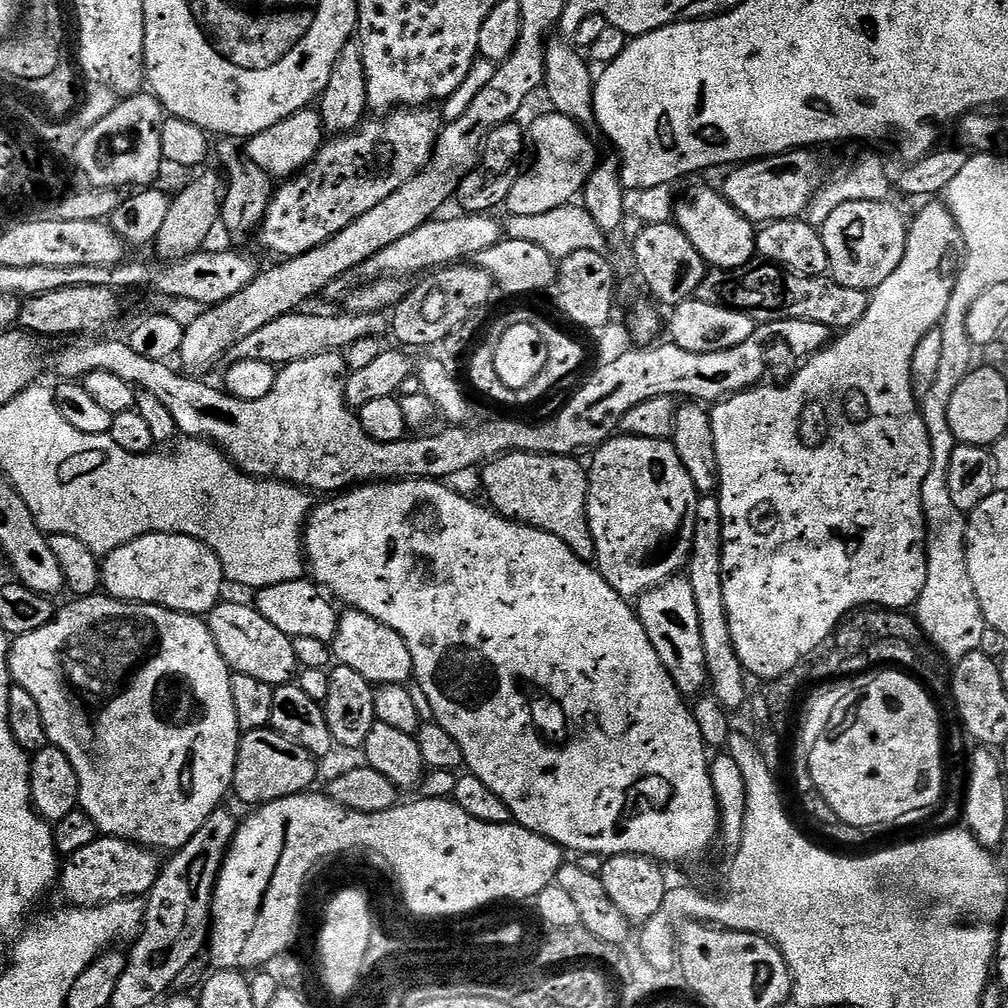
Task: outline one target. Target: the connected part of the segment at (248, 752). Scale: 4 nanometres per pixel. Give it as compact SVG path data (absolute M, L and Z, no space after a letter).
M271 728L241 735L232 792L239 800L259 806L278 798L296 796L317 783L318 762L308 751Z

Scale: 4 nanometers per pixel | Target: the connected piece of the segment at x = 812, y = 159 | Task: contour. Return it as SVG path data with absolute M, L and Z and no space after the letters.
M797 150L795 152L783 152L781 156L766 156L763 160L750 160L733 167L725 175L722 181L724 197L753 225L763 226L771 220L795 220L803 217L808 211L808 203L816 197L816 192L826 179L826 171L820 165L817 153L812 150Z

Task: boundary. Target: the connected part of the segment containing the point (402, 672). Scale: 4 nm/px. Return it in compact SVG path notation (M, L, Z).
M356 608L341 611L339 617L338 630L330 641L336 664L350 666L350 670L358 670L358 674L362 674L362 678L366 678L373 686L407 685L413 679L410 650L402 634L378 622L378 618L370 618L370 614L362 614Z

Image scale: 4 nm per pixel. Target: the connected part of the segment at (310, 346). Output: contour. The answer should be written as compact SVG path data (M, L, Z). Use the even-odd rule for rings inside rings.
M295 312L275 319L267 326L262 326L257 333L242 338L241 342L232 346L224 353L225 365L237 364L242 361L270 362L277 366L300 361L302 358L312 357L314 354L346 350L362 338L380 338L387 333L388 320L385 315L358 315L356 313L342 312L342 314L306 314Z

